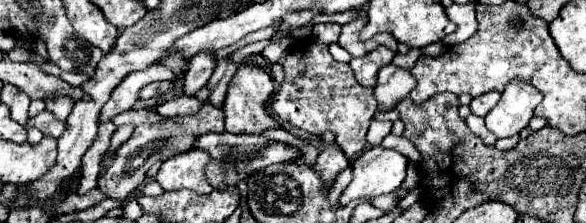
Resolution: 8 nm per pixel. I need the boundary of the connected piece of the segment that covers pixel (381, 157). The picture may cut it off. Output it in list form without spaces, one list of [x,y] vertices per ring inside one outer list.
[[[377,145],[365,151],[351,167],[353,181],[339,197],[341,205],[359,197],[377,197],[399,189],[407,175],[407,157]]]

